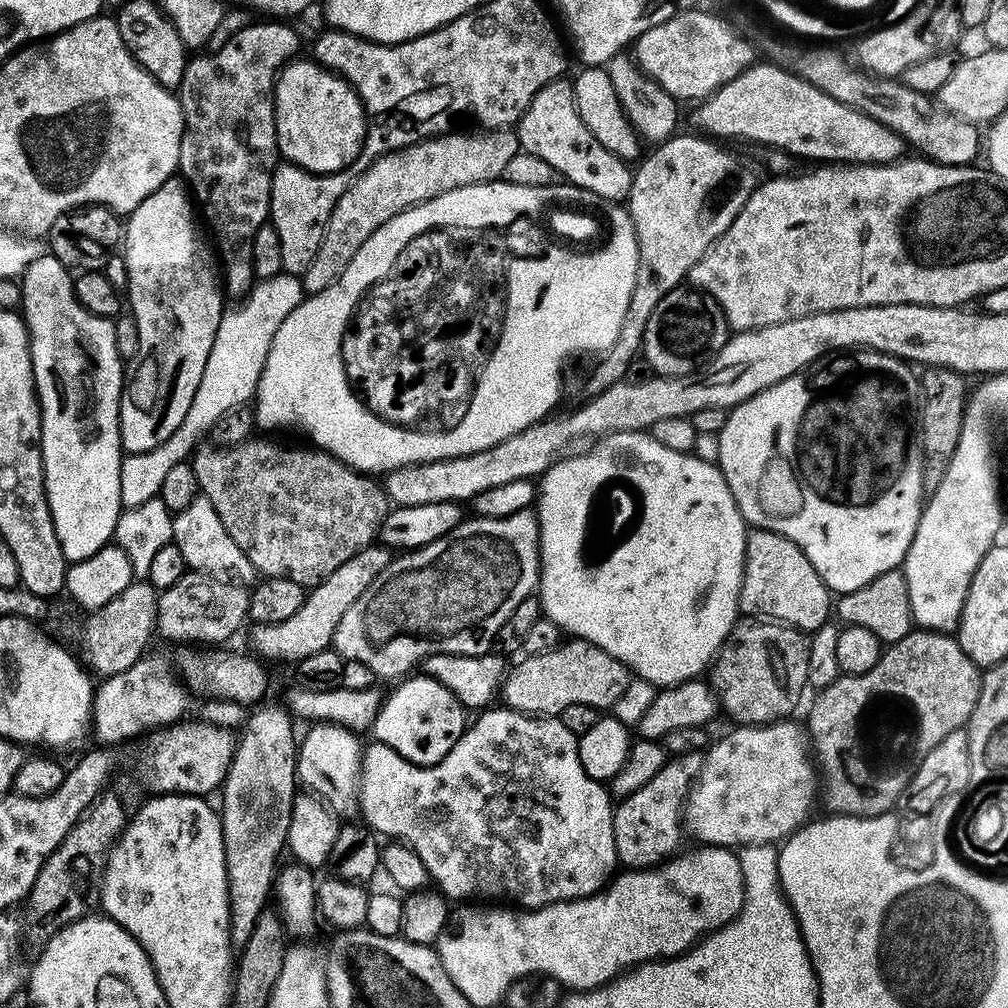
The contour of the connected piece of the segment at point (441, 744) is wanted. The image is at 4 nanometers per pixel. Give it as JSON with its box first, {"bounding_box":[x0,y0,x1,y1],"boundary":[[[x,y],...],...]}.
{"bounding_box":[375,675,466,764],"boundary":[[[416,675],[401,679],[397,683],[400,685],[389,696],[387,693],[386,699],[381,703],[380,713],[376,715],[375,739],[390,746],[410,762],[436,764],[446,758],[446,754],[450,754],[458,738],[466,731],[466,709],[458,697],[446,690],[446,686],[429,676]]]}

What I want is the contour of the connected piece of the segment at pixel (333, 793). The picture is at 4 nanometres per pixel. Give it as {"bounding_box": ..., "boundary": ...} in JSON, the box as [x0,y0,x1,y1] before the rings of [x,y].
{"bounding_box":[296,722,362,816],"boundary":[[[316,722],[308,733],[303,733],[298,744],[296,774],[301,785],[309,793],[319,796],[337,816],[347,816],[360,806],[360,762],[362,759],[361,737],[349,728],[337,724]]]}

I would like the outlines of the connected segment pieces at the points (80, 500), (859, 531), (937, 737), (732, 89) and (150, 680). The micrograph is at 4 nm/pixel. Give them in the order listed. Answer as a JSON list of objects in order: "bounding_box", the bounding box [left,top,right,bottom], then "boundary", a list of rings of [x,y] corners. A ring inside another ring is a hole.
[{"bounding_box":[20,254,126,562],"boundary":[[[50,254],[37,256],[36,261],[22,274],[20,285],[20,304],[24,324],[28,327],[28,345],[32,347],[32,373],[36,383],[36,398],[40,402],[40,449],[44,455],[44,493],[48,496],[48,505],[52,511],[54,530],[58,534],[58,542],[62,546],[64,559],[69,562],[90,558],[98,550],[109,547],[110,541],[116,535],[116,523],[122,511],[120,502],[120,462],[122,449],[120,447],[120,396],[126,383],[126,364],[118,354],[118,346],[114,342],[114,323],[107,316],[95,316],[87,312],[76,301],[74,276],[65,268],[58,258]]]},{"bounding_box":[718,350,926,594],"boundary":[[[848,350],[843,354],[833,355],[831,358],[817,363],[811,370],[805,371],[803,374],[788,376],[782,382],[737,404],[729,411],[726,426],[718,434],[720,437],[718,467],[726,478],[726,486],[730,486],[730,494],[745,521],[753,529],[765,528],[768,532],[777,532],[790,538],[790,542],[794,542],[794,546],[798,546],[798,550],[802,550],[806,554],[806,558],[810,558],[810,566],[814,566],[814,570],[818,570],[822,582],[833,594],[858,590],[858,586],[866,586],[866,582],[874,582],[874,578],[878,578],[878,574],[886,574],[890,570],[900,568],[910,550],[910,542],[914,542],[916,527],[926,503],[926,491],[924,492],[924,488],[926,489],[926,457],[921,441],[917,439],[914,432],[914,437],[912,437],[912,432],[908,429],[911,424],[912,427],[914,424],[912,403],[915,400],[917,403],[918,400],[918,376],[917,373],[912,373],[912,369],[914,369],[913,365],[909,361],[900,360],[897,356],[888,356],[884,352]]]},{"bounding_box":[806,630,982,816],"boundary":[[[913,630],[906,634],[898,642],[887,645],[881,651],[878,662],[866,674],[857,676],[841,675],[830,686],[819,689],[815,693],[816,701],[812,704],[812,709],[808,712],[808,724],[806,723],[806,736],[810,741],[811,751],[814,753],[814,763],[818,769],[819,779],[822,781],[822,804],[829,809],[829,813],[837,816],[883,816],[892,807],[897,807],[901,794],[906,790],[910,778],[918,770],[922,758],[946,738],[946,734],[954,734],[954,730],[964,728],[968,719],[974,714],[974,706],[978,702],[980,693],[980,682],[982,679],[981,669],[962,650],[959,639],[955,635],[946,632],[930,632],[927,630]]]},{"bounding_box":[692,62,905,164],"boundary":[[[756,62],[709,98],[699,101],[692,112],[693,129],[724,140],[749,140],[773,144],[789,157],[805,156],[808,162],[890,164],[905,155],[904,139],[865,112],[830,98],[801,76],[771,62]]]},{"bounding_box":[90,654,190,745],"boundary":[[[145,654],[140,657],[138,662],[134,662],[134,666],[130,666],[130,670],[122,670],[122,674],[105,676],[99,681],[92,697],[90,732],[93,737],[96,735],[104,743],[101,745],[120,744],[123,740],[134,739],[139,732],[145,731],[144,733],[147,733],[157,726],[167,726],[185,719],[186,713],[184,711],[187,710],[188,699],[190,699],[185,685],[177,679],[174,672],[172,674],[171,670],[168,669],[167,662],[162,657],[152,655]]]}]

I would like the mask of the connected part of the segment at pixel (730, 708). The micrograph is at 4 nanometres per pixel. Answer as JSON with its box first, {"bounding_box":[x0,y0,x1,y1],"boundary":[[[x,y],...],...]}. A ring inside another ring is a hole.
{"bounding_box":[706,618,811,726],"boundary":[[[763,618],[737,619],[706,676],[719,711],[740,726],[775,724],[777,720],[789,719],[804,696],[804,688],[809,687],[811,645],[809,633],[789,624]]]}

